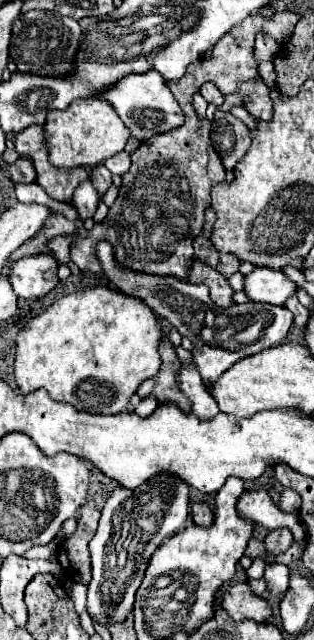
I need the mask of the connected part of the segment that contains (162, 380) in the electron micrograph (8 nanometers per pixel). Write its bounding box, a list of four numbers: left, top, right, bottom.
[137,336,191,412]

